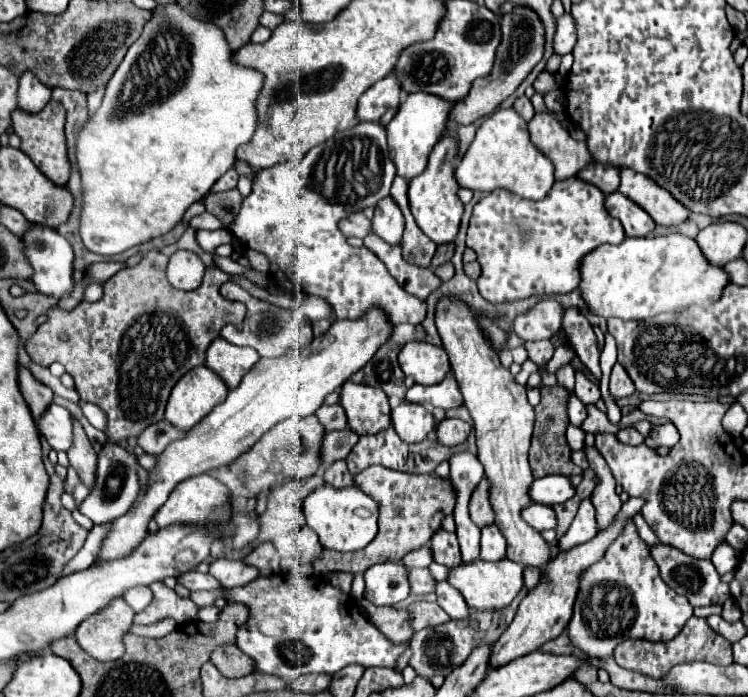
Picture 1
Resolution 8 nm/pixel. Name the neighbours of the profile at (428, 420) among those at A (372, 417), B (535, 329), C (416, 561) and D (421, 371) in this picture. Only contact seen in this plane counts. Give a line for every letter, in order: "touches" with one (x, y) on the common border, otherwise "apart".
A: touches (391, 416)
B: apart
C: apart
D: apart

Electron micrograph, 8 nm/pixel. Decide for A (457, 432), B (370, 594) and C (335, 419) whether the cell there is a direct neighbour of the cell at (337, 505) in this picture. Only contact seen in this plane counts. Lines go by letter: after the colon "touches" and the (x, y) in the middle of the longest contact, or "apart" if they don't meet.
A: apart
B: apart
C: apart

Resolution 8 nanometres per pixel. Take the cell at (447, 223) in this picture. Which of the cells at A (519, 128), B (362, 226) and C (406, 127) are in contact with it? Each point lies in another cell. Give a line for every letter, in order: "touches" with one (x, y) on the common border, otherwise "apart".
A: touches (455, 176)
B: apart
C: touches (427, 160)

